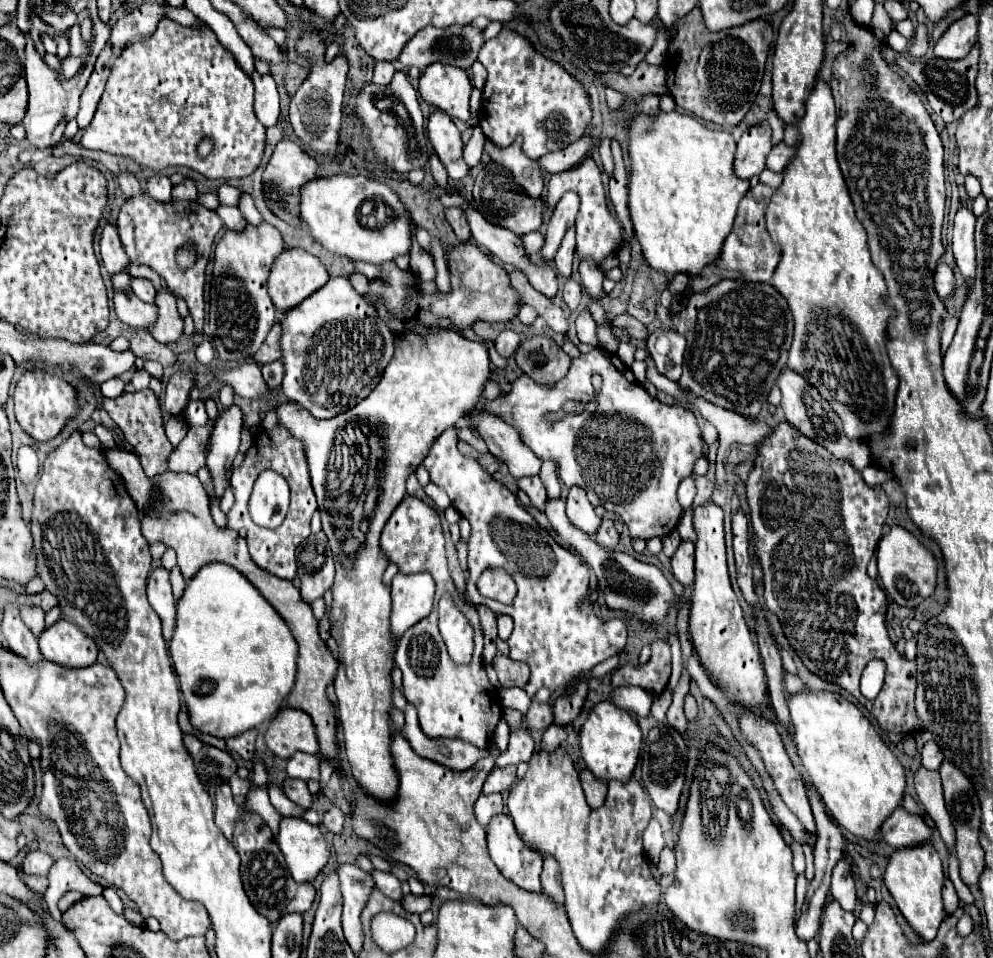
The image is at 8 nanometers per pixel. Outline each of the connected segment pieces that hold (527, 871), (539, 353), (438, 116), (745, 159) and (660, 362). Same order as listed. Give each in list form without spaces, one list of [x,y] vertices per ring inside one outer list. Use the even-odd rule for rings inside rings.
[[[508,814],[496,816],[488,830],[488,848],[498,870],[524,890],[538,892],[542,854],[530,848],[516,832],[516,826]]]
[[[544,334],[520,342],[514,352],[514,360],[524,374],[540,384],[560,380],[570,368],[570,358],[564,350]]]
[[[432,112],[428,120],[428,140],[452,180],[460,180],[468,174],[468,166],[462,160],[464,144],[460,138],[460,130],[454,126],[452,118],[446,116],[446,112]]]
[[[762,120],[760,124],[748,128],[738,140],[738,152],[734,162],[736,174],[742,178],[752,178],[760,174],[766,166],[766,156],[770,150],[770,124],[768,120]]]
[[[658,330],[650,334],[646,346],[658,371],[670,380],[678,381],[682,375],[686,338],[682,338],[678,332]]]

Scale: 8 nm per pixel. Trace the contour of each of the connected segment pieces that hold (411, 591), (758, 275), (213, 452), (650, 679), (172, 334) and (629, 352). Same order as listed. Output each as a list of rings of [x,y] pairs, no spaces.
[[[428,572],[402,574],[392,580],[392,632],[402,636],[414,622],[426,618],[432,610],[434,580]]]
[[[758,184],[758,186],[750,188],[748,194],[742,198],[738,216],[734,222],[734,230],[722,246],[722,254],[720,254],[720,262],[718,262],[720,268],[738,270],[744,274],[746,280],[754,280],[754,282],[770,282],[772,280],[774,268],[778,266],[780,254],[782,254],[778,244],[772,242],[772,238],[766,230],[766,208],[768,208],[772,196],[774,196],[774,188]]]
[[[230,406],[220,414],[216,426],[210,436],[206,468],[210,472],[214,484],[214,498],[220,500],[226,492],[228,470],[232,468],[232,460],[240,446],[240,428],[242,428],[242,410],[238,406]]]
[[[654,640],[654,642],[650,642],[650,648],[652,648],[652,656],[644,666],[620,668],[614,674],[612,684],[614,686],[636,684],[636,686],[642,686],[644,690],[648,690],[650,694],[658,696],[666,688],[670,668],[672,668],[670,666],[670,646],[664,640]]]
[[[162,288],[160,292],[156,292],[154,304],[158,308],[158,318],[148,328],[148,332],[152,334],[154,340],[158,340],[162,344],[176,342],[182,336],[182,324],[184,324],[184,320],[178,316],[174,296],[168,292],[168,288]]]
[[[622,342],[616,354],[618,354],[618,358],[620,358],[626,366],[632,366],[632,362],[634,362],[634,352],[636,352],[636,346],[632,346],[630,342]]]

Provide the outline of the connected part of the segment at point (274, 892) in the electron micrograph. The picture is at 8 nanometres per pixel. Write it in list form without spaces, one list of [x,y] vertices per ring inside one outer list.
[[[256,822],[254,828],[250,828],[250,832],[254,834],[254,844],[252,850],[244,850],[240,848],[238,854],[242,858],[242,882],[246,888],[246,894],[250,896],[250,902],[254,904],[254,908],[258,908],[258,912],[262,912],[262,916],[266,916],[272,924],[276,924],[284,914],[288,912],[306,912],[310,910],[314,898],[316,898],[316,890],[310,882],[306,884],[298,884],[292,880],[284,856],[270,832],[268,826],[264,826],[264,822]]]

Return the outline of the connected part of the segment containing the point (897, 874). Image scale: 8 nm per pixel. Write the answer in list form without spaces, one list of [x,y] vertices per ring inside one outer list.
[[[924,844],[922,848],[896,850],[884,870],[884,884],[888,892],[892,894],[906,922],[924,942],[932,942],[936,938],[940,922],[944,920],[944,902],[942,902],[944,880],[946,874],[942,868],[942,860],[932,844]]]

